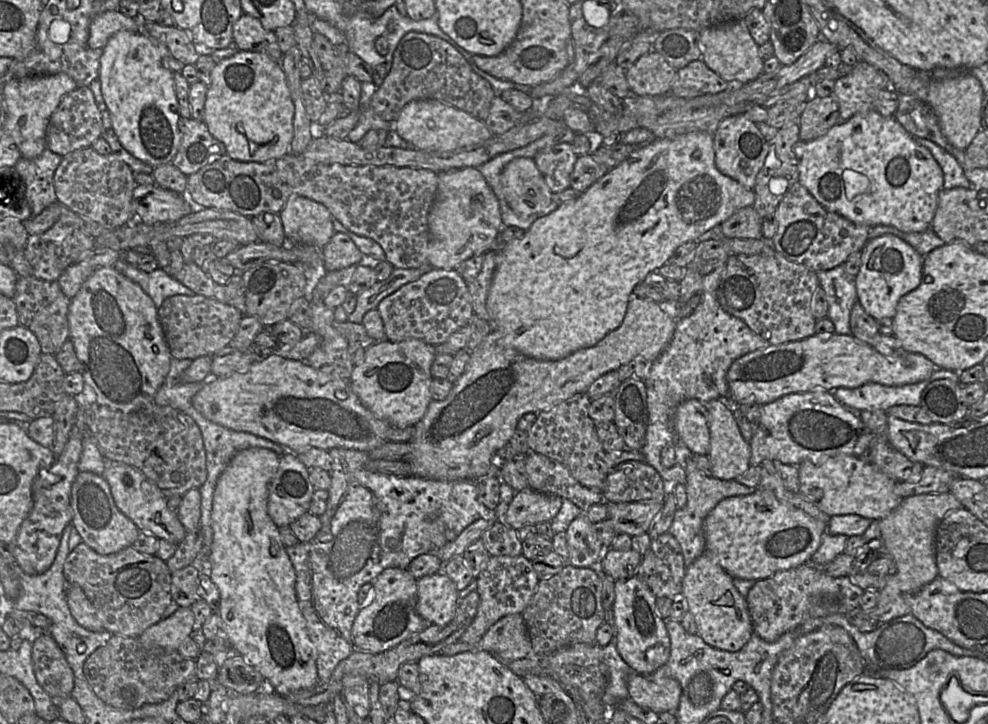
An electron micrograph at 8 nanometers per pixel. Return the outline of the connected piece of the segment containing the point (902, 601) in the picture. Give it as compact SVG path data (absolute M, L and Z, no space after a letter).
M928 493L902 498L900 504L885 518L879 520L880 538L895 562L895 573L890 575L879 590L877 606L865 612L877 623L911 614L910 596L938 577L936 564L936 528L951 511L963 507L951 493Z

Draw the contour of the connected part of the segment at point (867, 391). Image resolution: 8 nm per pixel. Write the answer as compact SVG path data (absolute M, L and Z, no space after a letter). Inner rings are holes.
M935 369L932 375L923 381L915 384L902 386L886 386L879 383L866 383L857 388L837 388L833 396L842 405L847 405L853 409L862 410L882 410L898 405L920 405L922 391L929 383L939 379L949 379L958 381L959 372Z

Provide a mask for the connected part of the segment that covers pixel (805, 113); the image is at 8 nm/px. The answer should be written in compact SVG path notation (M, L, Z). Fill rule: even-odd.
M832 93L827 97L816 96L804 105L799 118L799 137L801 141L810 141L824 135L839 121L838 99Z

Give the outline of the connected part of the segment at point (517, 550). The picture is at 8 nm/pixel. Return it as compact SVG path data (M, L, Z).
M494 522L481 536L486 551L490 556L519 556L522 554L522 541L517 530L506 523Z

